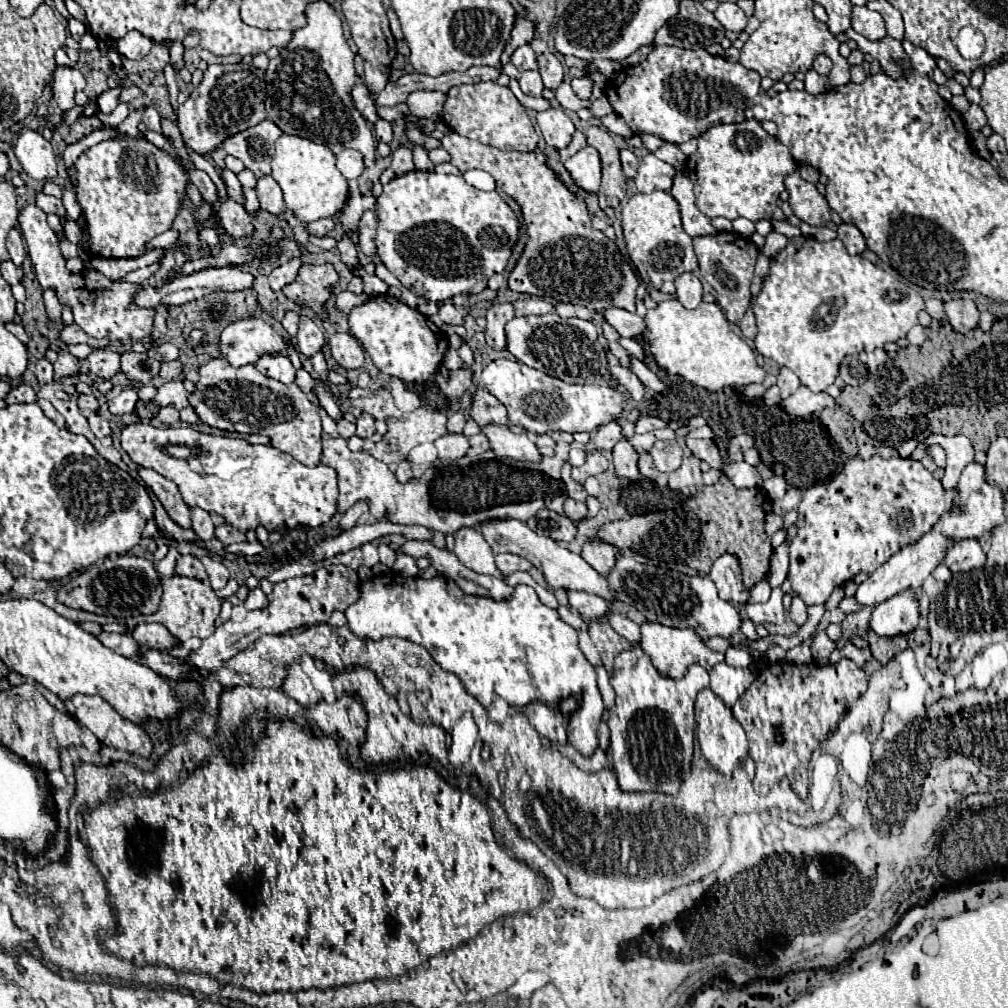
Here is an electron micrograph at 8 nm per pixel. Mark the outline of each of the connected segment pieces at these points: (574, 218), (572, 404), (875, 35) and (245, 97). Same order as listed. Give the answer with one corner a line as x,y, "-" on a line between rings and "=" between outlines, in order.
450,132
442,140
442,148
452,156
452,164
464,174
472,168
480,168
494,176
496,184
518,202
522,218
526,222
528,240
522,256
508,276
508,288
522,294
548,296
556,302
564,302
564,294
570,304
580,304
590,310
624,308
634,312
638,276
630,262
622,256
614,240
604,232
594,230
586,202
580,200
558,174
546,164
546,154
536,152
504,152
476,140
=
498,358
490,362
480,376
480,386
506,406
510,424
522,426
536,434
544,434
548,430
592,432
600,424
610,422
614,414
624,410
624,396
606,384
566,384
558,378
552,378
544,372
538,372
526,364
508,358
=
854,6
852,10
852,28
866,36
868,40
880,40
886,36
886,28
884,28
884,20
878,12
868,10
866,6
=
210,64
202,82
194,88
182,108
194,108
194,120
180,120
184,144
198,154
216,150
224,138
256,126
266,118
264,112
266,82
264,72
252,64

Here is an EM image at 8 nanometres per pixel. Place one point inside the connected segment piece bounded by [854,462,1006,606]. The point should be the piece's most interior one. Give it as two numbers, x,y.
978,505

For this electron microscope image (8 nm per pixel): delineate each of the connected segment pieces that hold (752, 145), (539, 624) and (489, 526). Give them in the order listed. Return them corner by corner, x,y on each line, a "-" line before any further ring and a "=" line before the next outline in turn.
758,120
740,124
712,126
698,138
698,150
688,160
694,180
696,206
710,220
724,216
728,220
748,218
752,222
770,220
776,202
784,192
784,178
794,172
796,162
788,148
770,136
=
388,572
362,584
362,596
346,610
346,618
350,630
360,638
380,640
384,636
398,636
424,646
432,658
444,670
454,672
466,690
484,706
490,706
496,698
504,698
512,706
526,706
528,702
556,704
562,696
566,698
590,692
600,694
596,670
578,648
576,630
562,622
556,610
544,606
530,586
514,586
512,598
498,602
486,596
464,594
458,584
446,576
424,580
=
504,518
504,520
486,520
482,524
476,526
484,540
490,544
492,552
494,554
500,554
500,552
512,552
512,554
518,554
518,556
524,556
528,558
538,570
544,572
548,584
552,588
564,588
564,590
586,590
586,592
592,592
592,594
598,594
606,600
612,600
612,592
608,588
608,582
604,576
600,576
582,556
578,554
572,554
570,550
562,548
558,542
554,542
552,538
546,538
546,536
538,536
536,532
532,532
524,522
516,520
516,518

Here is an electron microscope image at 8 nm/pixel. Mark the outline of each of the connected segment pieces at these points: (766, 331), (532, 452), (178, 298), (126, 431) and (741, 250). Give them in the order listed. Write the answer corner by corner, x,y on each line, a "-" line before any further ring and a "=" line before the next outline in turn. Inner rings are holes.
798,236
798,238
788,238
788,246
784,250
780,250
778,254
772,256
770,260
770,270
766,274
766,278
762,280
762,290
760,294
754,298
752,302
752,310
754,310
754,316
756,316
756,326
758,326
758,334
754,338
756,342
756,350
764,356
764,358
772,358
774,362
778,362
780,366
786,366
790,368
804,386
808,386
810,390
814,392
820,392
820,390
826,390
836,378
838,378
838,368
844,360
844,356
850,356
850,354
860,354
860,352
872,352
876,348
882,348
884,344
888,342
898,342
900,338
906,338
908,332
918,324
918,312
924,310
924,300
922,296
918,294
916,286
912,282
903,278
896,270
894,270
889,264
879,259
879,264
874,264
870,260
866,260
864,256
856,254
856,256
850,256
844,248
844,244
836,238
836,240
830,240
830,242
818,242
814,238
804,238
804,236
=
488,422
486,426
480,428
480,432
488,438
490,448
494,450
494,454
498,458
532,460
532,462
540,460
540,452
536,448
536,444
526,434
518,434
506,424
=
208,268
208,270
200,270
192,276
180,276
172,282
166,282
162,288
152,288
146,286
140,292
136,292
136,304
140,304
140,308
158,308
158,306
182,306
186,302
198,300
210,292
234,292
234,290
246,290
252,286
252,274
240,270
240,268
=
134,422
122,428
120,442
132,462
152,468
164,478
176,482
190,508
198,506
206,512
216,512
240,532
254,530
258,524
268,530
278,530
282,522
288,528
302,524
320,526
336,514
336,472
324,464
308,468
276,448
262,444
252,446
242,438
234,440
202,434
190,426
162,428
146,422
-
168,446
188,448
190,456
174,458
166,452
=
718,232
716,236
694,238
694,252
698,256
700,276
716,290
716,302
724,310
724,316
728,318
730,324
740,324
752,300
750,284
754,278
758,248
750,238
744,238
736,232

